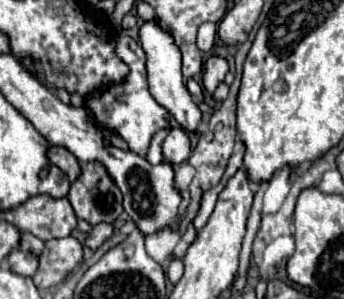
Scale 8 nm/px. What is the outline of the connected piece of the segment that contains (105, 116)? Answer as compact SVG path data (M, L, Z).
M118 36L118 48L116 48L116 52L130 66L130 74L126 76L126 80L122 84L106 86L100 92L94 92L86 100L86 106L88 108L92 106L94 120L100 126L112 128L114 132L118 132L128 142L128 148L132 152L136 152L138 156L146 156L152 136L158 130L162 130L162 128L170 128L170 114L148 92L148 82L146 82L146 54L144 54L142 46L136 40L132 40L130 36Z

